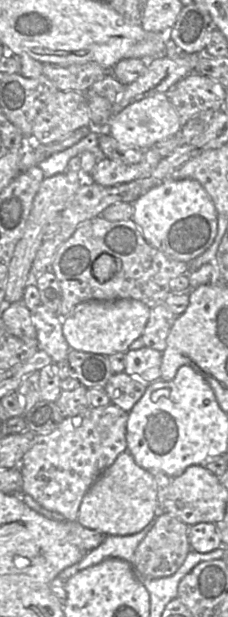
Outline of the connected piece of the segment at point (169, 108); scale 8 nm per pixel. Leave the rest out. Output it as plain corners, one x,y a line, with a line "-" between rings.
156,93
129,104
115,114
108,124
109,134
119,143
142,150
147,150
156,142
176,135
182,126
175,107
164,93

